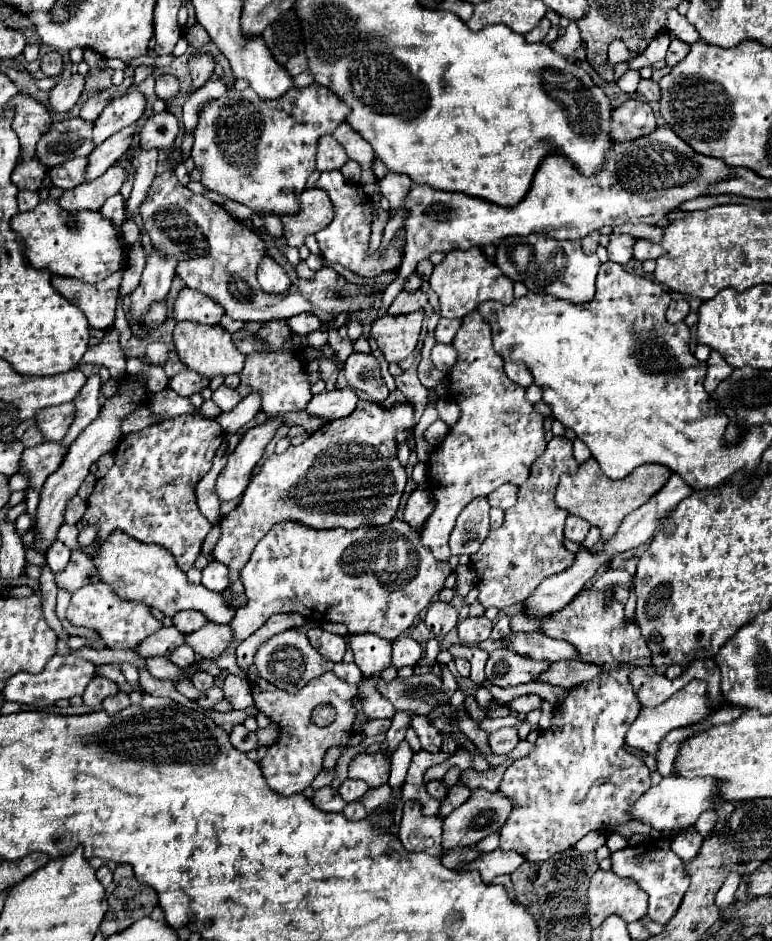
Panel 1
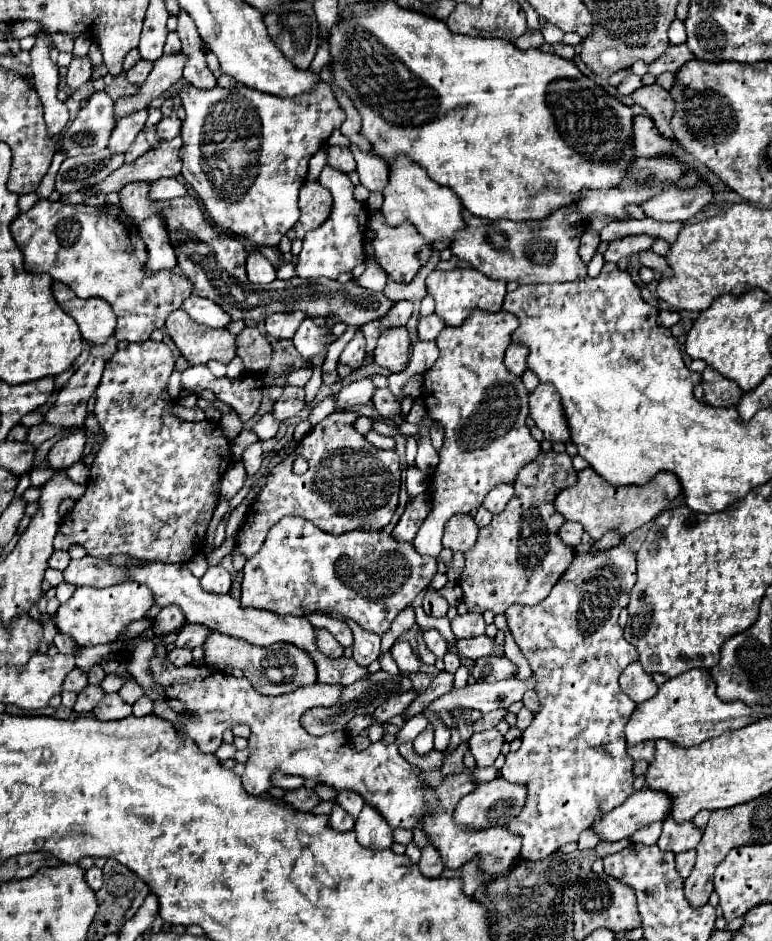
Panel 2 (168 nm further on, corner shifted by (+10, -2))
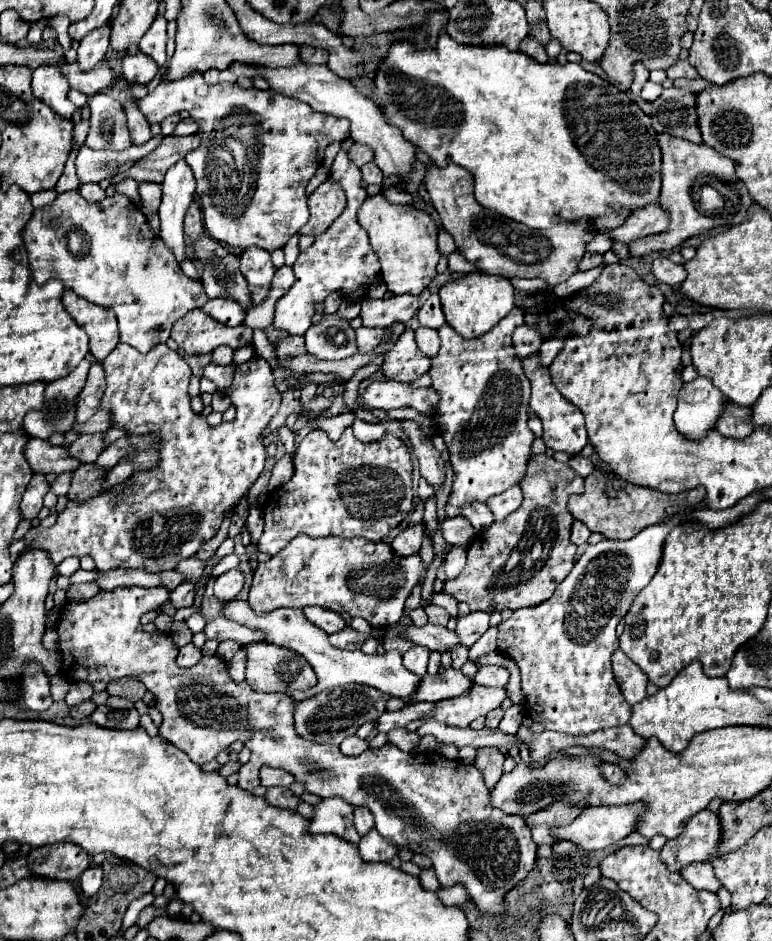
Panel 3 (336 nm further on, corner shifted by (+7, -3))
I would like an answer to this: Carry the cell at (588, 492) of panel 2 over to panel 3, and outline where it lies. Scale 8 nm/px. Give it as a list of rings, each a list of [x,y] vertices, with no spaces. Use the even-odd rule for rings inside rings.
[[[594,470],[590,476],[586,476],[584,478],[586,490],[584,490],[584,494],[570,496],[568,512],[576,520],[584,522],[590,528],[590,532],[600,532],[604,538],[612,538],[612,540],[628,540],[628,538],[636,536],[640,530],[644,530],[646,526],[654,526],[654,524],[674,516],[676,512],[692,508],[704,500],[704,488],[700,488],[700,486],[682,490],[678,494],[664,494],[660,490],[626,484],[624,480],[616,480],[616,478],[614,478],[616,496],[608,496],[604,490],[608,480],[610,480],[610,476],[600,470]]]

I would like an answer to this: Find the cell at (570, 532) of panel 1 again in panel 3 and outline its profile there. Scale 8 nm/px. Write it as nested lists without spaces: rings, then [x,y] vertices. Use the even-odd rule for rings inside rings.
[[[574,520],[574,524],[572,524],[572,542],[576,546],[582,546],[582,544],[588,542],[588,536],[590,536],[590,530],[582,522]]]

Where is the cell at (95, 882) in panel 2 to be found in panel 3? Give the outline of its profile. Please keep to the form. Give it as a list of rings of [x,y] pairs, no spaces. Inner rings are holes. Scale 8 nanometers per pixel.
[[[94,866],[94,868],[88,868],[82,872],[80,888],[86,898],[94,896],[100,890],[100,886],[102,886],[102,868],[100,866]]]

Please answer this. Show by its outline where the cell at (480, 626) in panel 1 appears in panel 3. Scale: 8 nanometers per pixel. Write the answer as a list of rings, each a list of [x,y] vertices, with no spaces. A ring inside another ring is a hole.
[[[470,612],[468,616],[458,618],[458,626],[456,626],[456,634],[460,636],[460,642],[464,646],[472,646],[486,630],[488,630],[488,612]]]

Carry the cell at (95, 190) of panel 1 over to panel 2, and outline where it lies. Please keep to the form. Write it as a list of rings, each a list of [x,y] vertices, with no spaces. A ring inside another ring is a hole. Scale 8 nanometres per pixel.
[[[175,137],[171,141],[159,141],[155,147],[151,147],[143,157],[135,159],[133,163],[125,163],[117,171],[113,171],[101,185],[95,185],[93,191],[77,191],[63,195],[63,203],[83,203],[89,195],[95,193],[111,193],[121,191],[131,181],[157,181],[161,177],[177,177],[181,173],[181,159],[179,149],[183,145],[181,137]]]

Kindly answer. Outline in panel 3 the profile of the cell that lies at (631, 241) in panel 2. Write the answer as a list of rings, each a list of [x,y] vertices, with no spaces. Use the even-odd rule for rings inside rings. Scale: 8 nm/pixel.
[[[658,134],[658,146],[662,152],[662,190],[660,190],[660,204],[664,210],[670,212],[670,226],[668,230],[660,232],[660,234],[652,234],[652,236],[644,236],[640,240],[632,240],[628,244],[628,250],[632,256],[644,256],[650,254],[654,250],[674,250],[678,248],[686,238],[690,236],[698,236],[714,226],[728,226],[728,224],[738,224],[740,220],[744,220],[746,210],[752,206],[752,200],[748,196],[748,192],[744,190],[744,186],[740,184],[740,180],[736,180],[734,174],[734,162],[728,160],[726,156],[720,156],[716,150],[704,146],[704,144],[692,144],[688,140],[680,140],[668,134]],[[698,178],[718,178],[722,182],[726,182],[728,186],[734,186],[734,190],[738,190],[740,196],[740,210],[736,214],[726,214],[726,216],[706,216],[698,210],[698,206],[694,206],[694,198],[692,198],[692,186]]]

